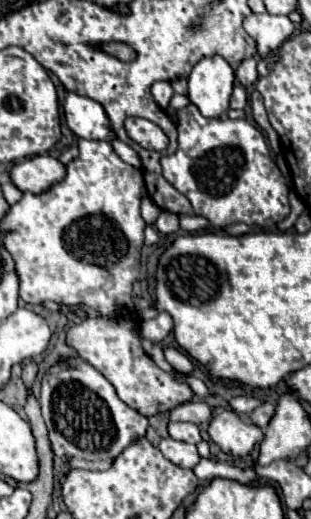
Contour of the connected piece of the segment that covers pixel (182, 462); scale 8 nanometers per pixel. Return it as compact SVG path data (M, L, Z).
M164 438L158 448L164 454L164 458L168 458L172 464L176 464L180 468L190 468L192 470L200 462L200 456L198 456L198 450L196 450L194 444Z

